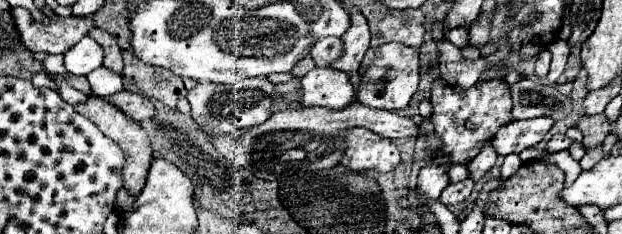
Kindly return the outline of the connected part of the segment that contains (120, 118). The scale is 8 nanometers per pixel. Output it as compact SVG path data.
M96 94L86 96L86 100L84 100L84 102L78 102L74 108L76 108L76 112L80 112L82 116L90 118L108 138L112 138L116 144L120 144L120 148L124 150L124 156L126 156L124 186L130 190L130 194L138 194L138 192L144 188L146 174L148 174L148 168L150 168L150 162L152 162L150 140L148 140L146 132L142 130L142 126L140 126L138 122L130 120L124 112L118 112L118 108L114 108L114 104L106 102L104 98L100 98L100 96L96 96Z

